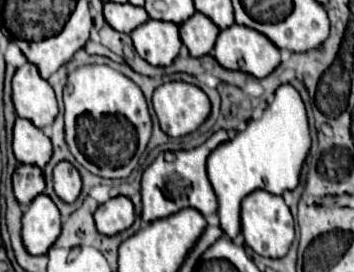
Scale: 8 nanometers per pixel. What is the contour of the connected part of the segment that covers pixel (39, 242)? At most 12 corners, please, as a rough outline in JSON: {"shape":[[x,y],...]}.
{"shape":[[49,195],[23,213],[23,243],[45,255],[61,233],[61,213]]}

